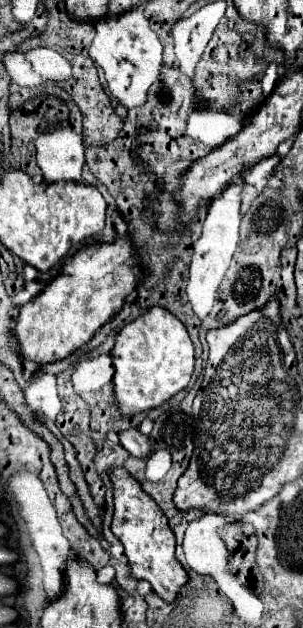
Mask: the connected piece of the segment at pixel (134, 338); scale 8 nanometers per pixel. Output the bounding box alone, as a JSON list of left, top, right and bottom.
[111,307,195,417]

